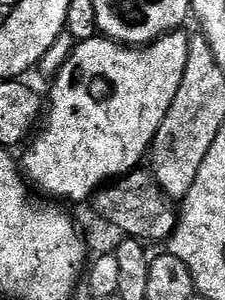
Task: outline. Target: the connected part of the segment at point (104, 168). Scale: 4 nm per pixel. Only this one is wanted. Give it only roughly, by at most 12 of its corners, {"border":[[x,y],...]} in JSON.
{"border":[[190,40],[77,42],[20,157],[59,202],[139,168]]}

